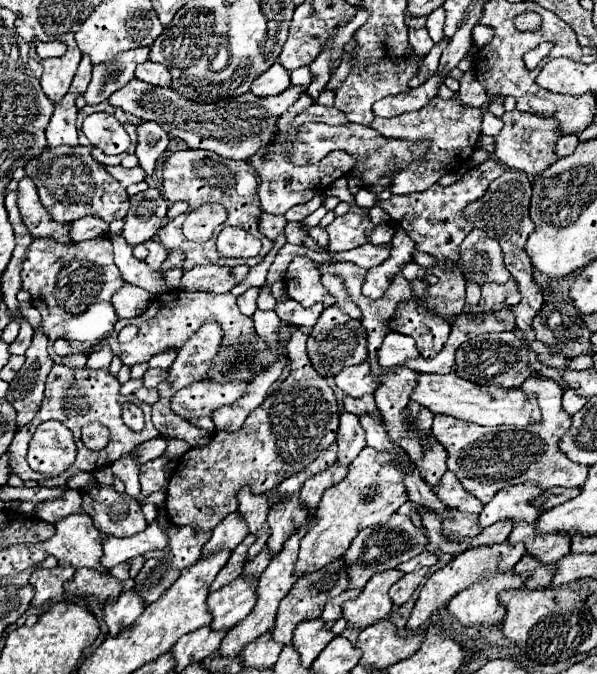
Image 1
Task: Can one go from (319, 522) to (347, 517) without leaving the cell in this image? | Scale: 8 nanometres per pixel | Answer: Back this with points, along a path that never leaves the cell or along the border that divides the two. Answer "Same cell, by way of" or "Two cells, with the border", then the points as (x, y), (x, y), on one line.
Same cell, by way of (334, 522)

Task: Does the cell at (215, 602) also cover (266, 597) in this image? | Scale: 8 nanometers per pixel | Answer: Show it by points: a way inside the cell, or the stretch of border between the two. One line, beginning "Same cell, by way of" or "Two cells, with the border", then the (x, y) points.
Two cells, with the border (226, 631), (229, 631), (239, 622), (245, 620), (255, 607), (258, 579)

